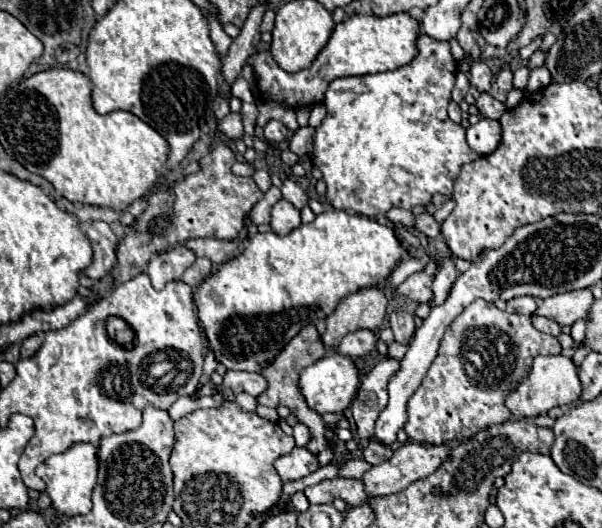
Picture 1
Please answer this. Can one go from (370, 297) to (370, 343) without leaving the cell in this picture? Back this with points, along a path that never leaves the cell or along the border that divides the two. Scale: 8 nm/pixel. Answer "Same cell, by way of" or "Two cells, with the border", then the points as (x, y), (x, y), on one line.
Two cells, with the border (334, 351), (337, 347), (337, 344), (348, 333), (353, 333), (354, 331), (358, 331), (358, 329), (371, 329), (373, 331), (376, 331)

